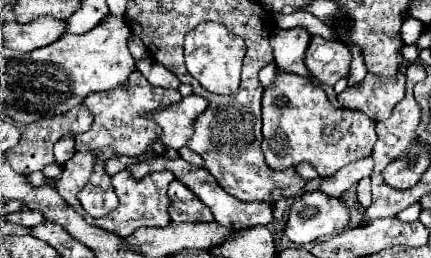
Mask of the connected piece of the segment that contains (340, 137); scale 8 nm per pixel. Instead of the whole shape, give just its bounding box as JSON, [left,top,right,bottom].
[261,73,377,177]

